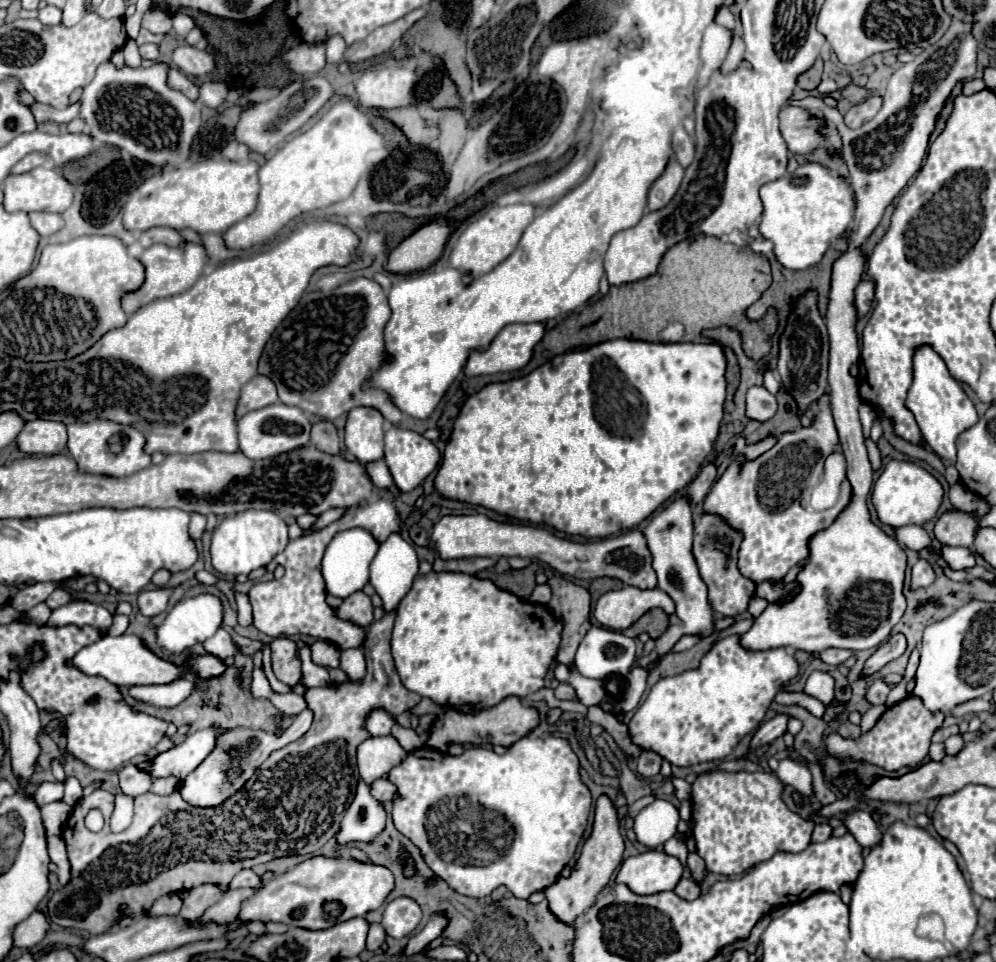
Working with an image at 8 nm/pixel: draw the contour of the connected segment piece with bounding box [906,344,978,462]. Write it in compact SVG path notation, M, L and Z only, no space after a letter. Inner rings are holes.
M922 344L914 352L914 376L912 376L912 386L906 396L906 408L914 414L918 428L922 432L924 442L940 456L950 462L956 458L956 438L960 432L966 428L974 426L978 420L976 408L964 388L952 378L948 372L942 356L932 350L932 346Z

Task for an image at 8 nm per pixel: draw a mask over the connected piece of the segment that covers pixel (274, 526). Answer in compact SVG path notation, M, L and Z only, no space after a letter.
M268 510L238 512L226 516L212 532L212 546L210 546L212 566L220 574L228 576L248 574L256 568L264 568L278 552L286 548L286 544L288 544L288 526L278 514Z

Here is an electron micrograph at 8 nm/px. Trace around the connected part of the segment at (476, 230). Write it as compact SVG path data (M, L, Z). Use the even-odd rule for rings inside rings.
M512 204L512 206L490 208L480 220L464 228L464 232L458 238L458 244L452 250L450 264L454 268L468 270L474 276L482 276L490 272L494 266L498 266L502 260L506 260L514 252L524 228L534 220L534 214L536 214L536 208L530 204Z

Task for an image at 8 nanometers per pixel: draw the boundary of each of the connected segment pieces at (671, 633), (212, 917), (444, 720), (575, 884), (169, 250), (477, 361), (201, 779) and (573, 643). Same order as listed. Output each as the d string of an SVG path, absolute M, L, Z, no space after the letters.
M688 496L672 500L644 528L644 536L648 540L648 548L654 558L652 566L658 574L658 588L664 590L674 600L676 616L682 620L680 626L670 626L668 632L655 641L655 650L658 650L658 654L666 654L666 650L670 650L682 634L698 634L704 638L712 634L714 630L712 608L706 598L706 584L702 582L698 574L698 566L690 552L692 550L692 528L694 528L694 518L692 518L692 504Z
M240 888L240 890L228 890L228 894L216 902L214 906L210 906L204 916L200 918L200 922L210 924L232 924L238 922L238 914L240 914L240 904L244 900L248 900L248 896L252 896L254 890L252 888Z
M504 698L500 704L486 708L476 714L462 714L456 710L446 710L442 712L430 726L428 738L424 746L436 748L440 752L448 752L450 744L474 744L474 746L484 746L488 744L502 744L502 746L512 746L516 740L526 736L536 724L540 722L538 712L530 706L524 706L522 700L518 698Z
M600 796L596 802L596 816L592 824L592 834L584 842L580 858L576 860L572 872L568 878L558 878L552 886L544 890L550 912L562 922L572 926L580 914L584 914L594 902L596 896L602 892L602 888L610 882L614 870L622 862L622 852L624 852L624 840L620 836L620 826L618 826L618 814L616 808L612 806L608 796Z
M184 242L178 248L172 248L172 246L166 246L166 244L154 244L150 248L146 248L140 254L138 260L144 264L146 278L144 278L144 284L136 292L124 294L122 308L128 316L132 312L136 312L140 306L152 302L152 300L174 296L174 294L180 294L180 292L188 290L198 280L198 276L202 274L202 268L206 264L206 250L204 250L204 246L190 244L190 242Z
M508 324L504 326L486 350L472 350L464 374L496 374L514 372L528 364L532 358L532 348L542 340L544 324Z
M302 710L300 714L294 716L292 724L280 734L272 734L272 732L264 732L264 730L252 730L252 728L234 728L234 730L222 732L216 738L216 748L204 758L204 762L196 770L192 770L182 780L180 794L184 796L184 800L188 804L198 806L198 808L220 806L224 800L228 800L228 796L236 794L250 780L250 776L270 756L270 752L284 748L286 744L300 738L310 728L310 724L312 724L312 712Z
M562 576L548 580L552 586L552 600L548 608L564 622L562 644L556 660L562 664L574 662L574 652L580 640L590 630L590 592Z

